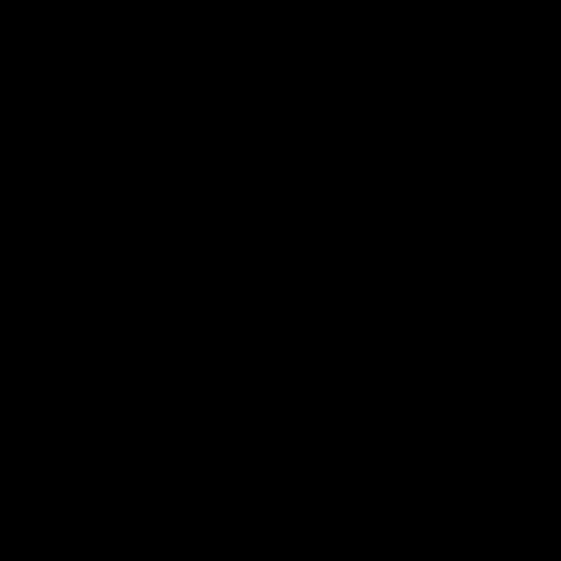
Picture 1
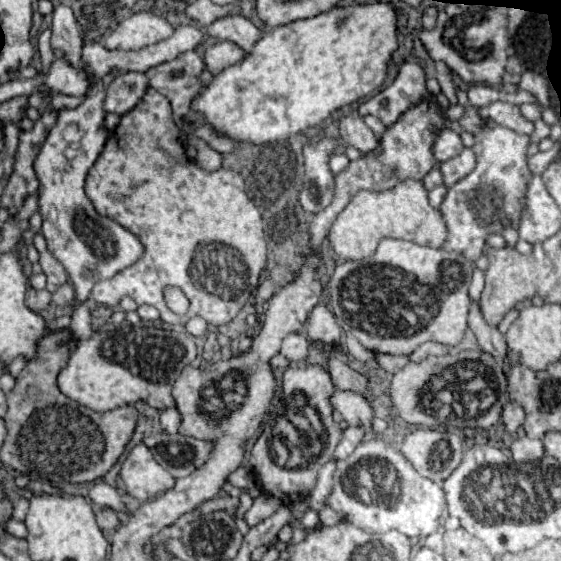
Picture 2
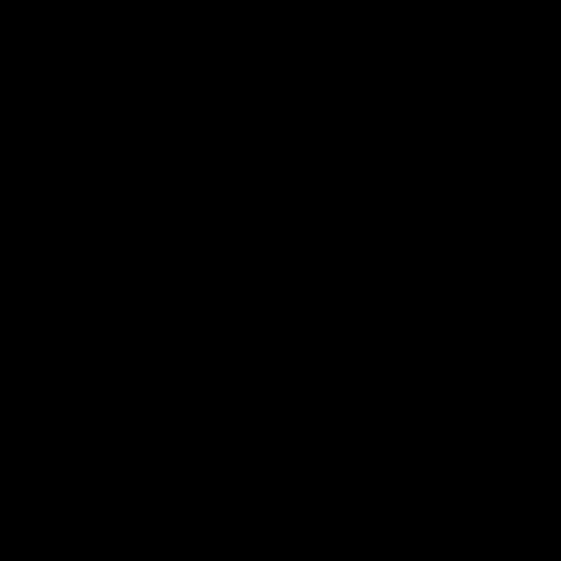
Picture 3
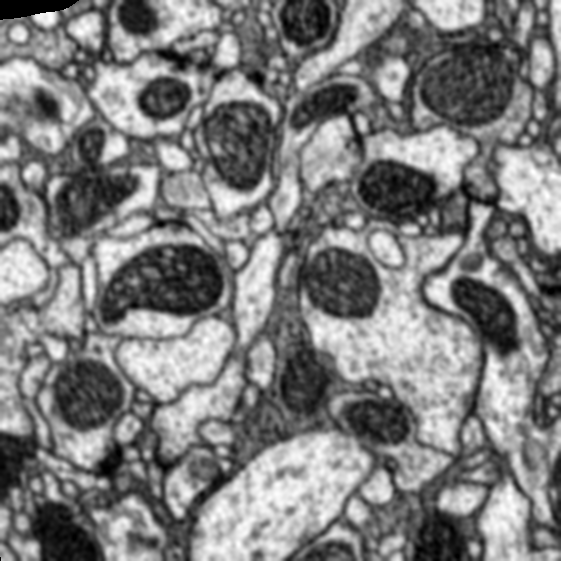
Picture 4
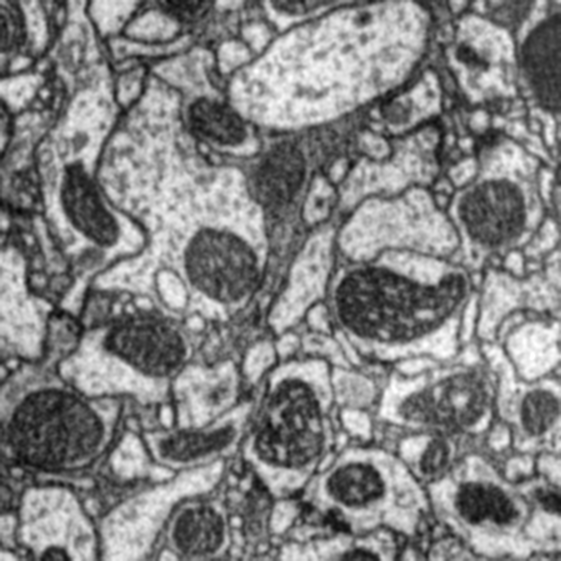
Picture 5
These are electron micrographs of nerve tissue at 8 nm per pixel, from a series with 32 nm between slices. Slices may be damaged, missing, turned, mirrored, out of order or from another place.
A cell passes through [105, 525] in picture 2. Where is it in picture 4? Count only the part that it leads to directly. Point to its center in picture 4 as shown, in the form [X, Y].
[416, 21]

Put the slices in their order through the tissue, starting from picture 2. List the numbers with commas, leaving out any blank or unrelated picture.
2, 5, 4

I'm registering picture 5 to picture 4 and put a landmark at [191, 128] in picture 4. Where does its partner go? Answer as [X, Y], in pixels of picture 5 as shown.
[334, 449]

